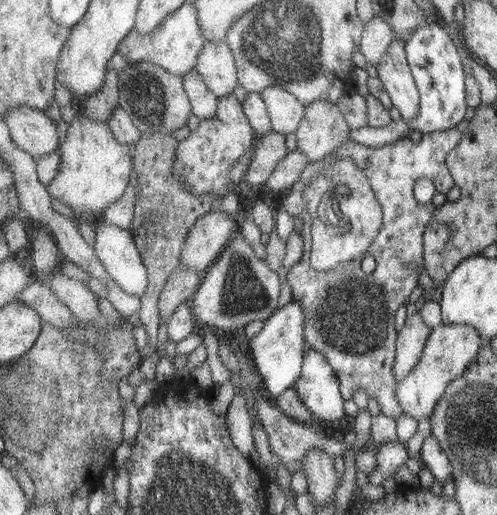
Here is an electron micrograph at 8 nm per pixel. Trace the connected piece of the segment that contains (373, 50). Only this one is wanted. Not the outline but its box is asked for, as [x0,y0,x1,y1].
[360,16,394,66]

